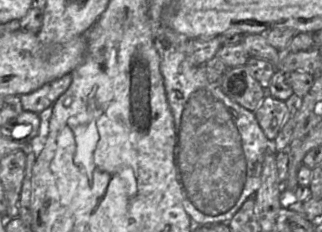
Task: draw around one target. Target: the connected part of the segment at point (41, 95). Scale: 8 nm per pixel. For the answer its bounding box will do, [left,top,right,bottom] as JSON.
[20,74,72,115]

